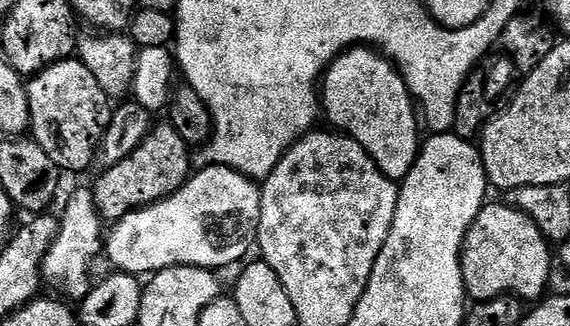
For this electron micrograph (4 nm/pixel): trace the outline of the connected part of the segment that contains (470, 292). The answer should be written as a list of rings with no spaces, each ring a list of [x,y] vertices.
[[[507,202],[485,203],[478,218],[474,218],[464,239],[464,249],[460,251],[465,293],[473,301],[499,296],[518,296],[525,302],[539,301],[552,276],[552,260],[554,264],[550,241],[525,212]]]

